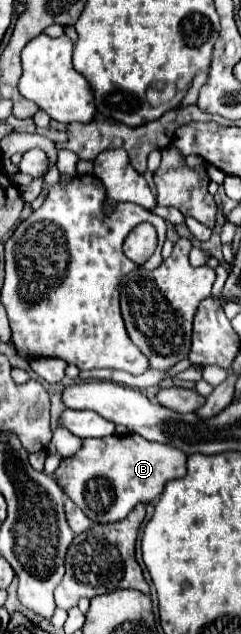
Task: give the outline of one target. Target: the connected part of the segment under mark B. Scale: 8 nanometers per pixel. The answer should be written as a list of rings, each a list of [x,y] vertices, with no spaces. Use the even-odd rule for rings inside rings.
[[[137,434],[85,438],[83,448],[63,458],[55,470],[55,480],[61,490],[97,524],[123,520],[139,502],[153,502],[169,480],[187,474],[187,456],[169,444],[149,442]]]

